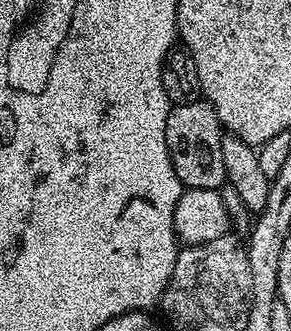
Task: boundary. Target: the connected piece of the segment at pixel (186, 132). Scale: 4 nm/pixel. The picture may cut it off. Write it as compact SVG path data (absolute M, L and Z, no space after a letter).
M194 101L170 106L165 126L165 140L171 157L171 165L175 169L175 177L179 177L182 188L216 191L226 186L222 138L221 122L217 120L216 113L208 103Z

